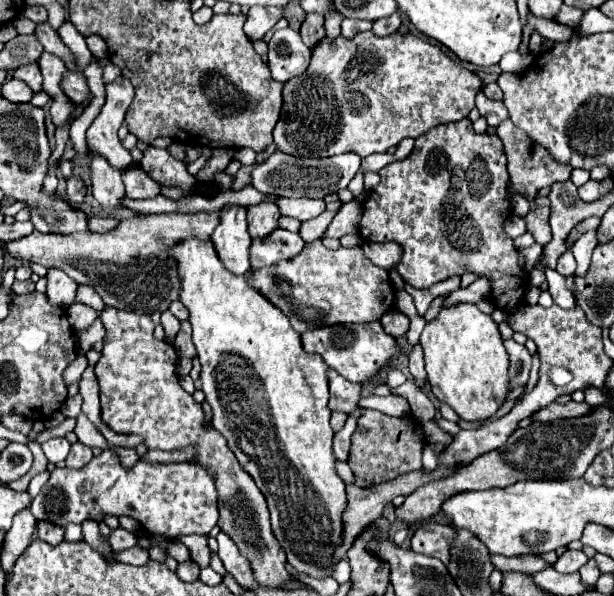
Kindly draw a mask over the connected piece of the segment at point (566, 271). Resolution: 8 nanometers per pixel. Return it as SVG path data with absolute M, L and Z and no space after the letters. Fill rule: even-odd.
M568 250L568 252L564 252L564 254L560 256L558 266L556 266L556 272L558 272L558 274L562 274L564 278L566 278L566 276L572 276L572 274L576 272L576 260L574 260L574 256L572 256L572 252L570 252L570 250Z

